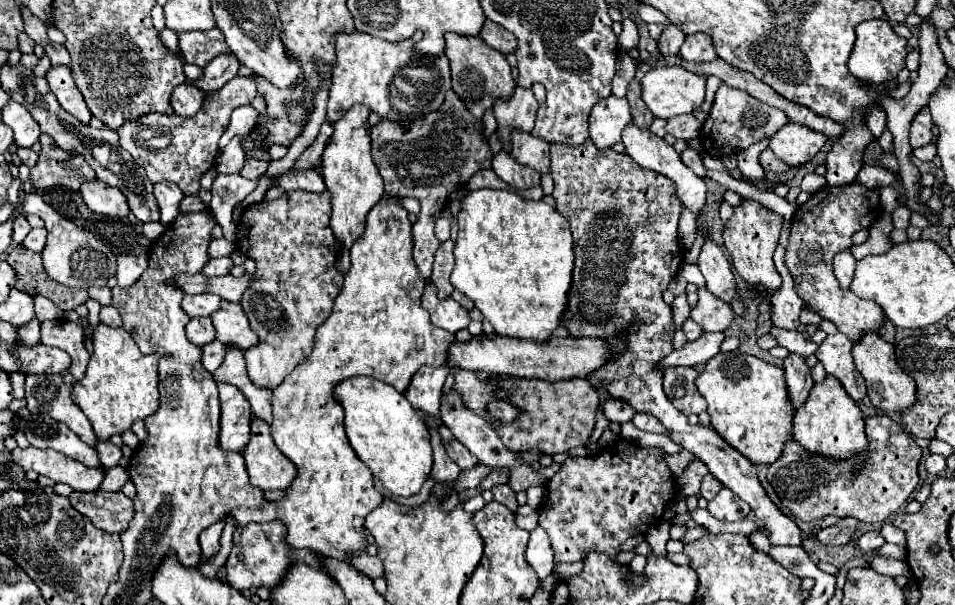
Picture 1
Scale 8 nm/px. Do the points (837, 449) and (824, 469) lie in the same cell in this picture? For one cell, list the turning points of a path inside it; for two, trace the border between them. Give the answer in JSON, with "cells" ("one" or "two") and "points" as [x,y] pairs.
{"cells":"two","points":[[804,450],[835,461],[851,461],[853,463],[854,475]]}

